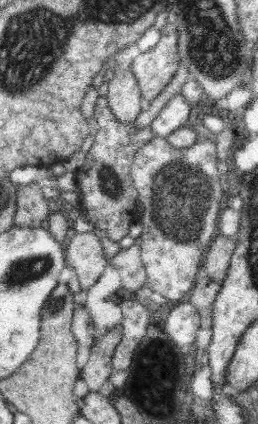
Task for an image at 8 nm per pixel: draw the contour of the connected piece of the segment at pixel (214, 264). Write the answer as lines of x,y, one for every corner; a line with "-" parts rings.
217,234
213,242
209,245
203,258
202,266
207,271
207,276
215,282
222,283
230,266
235,239

